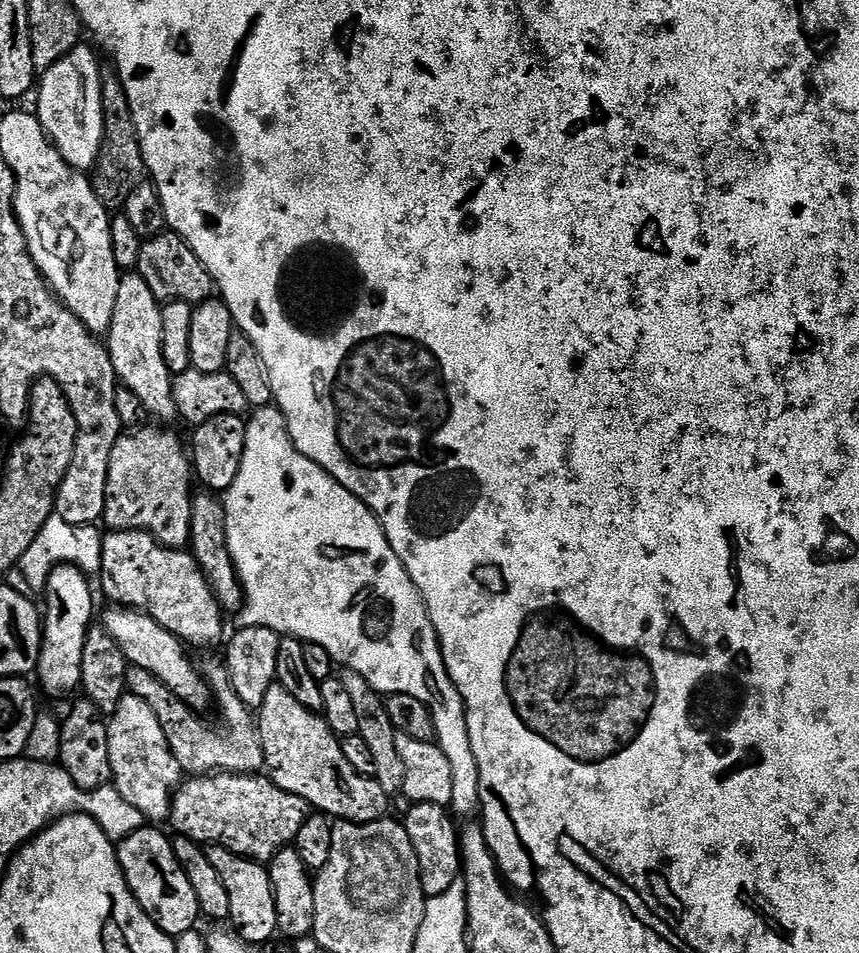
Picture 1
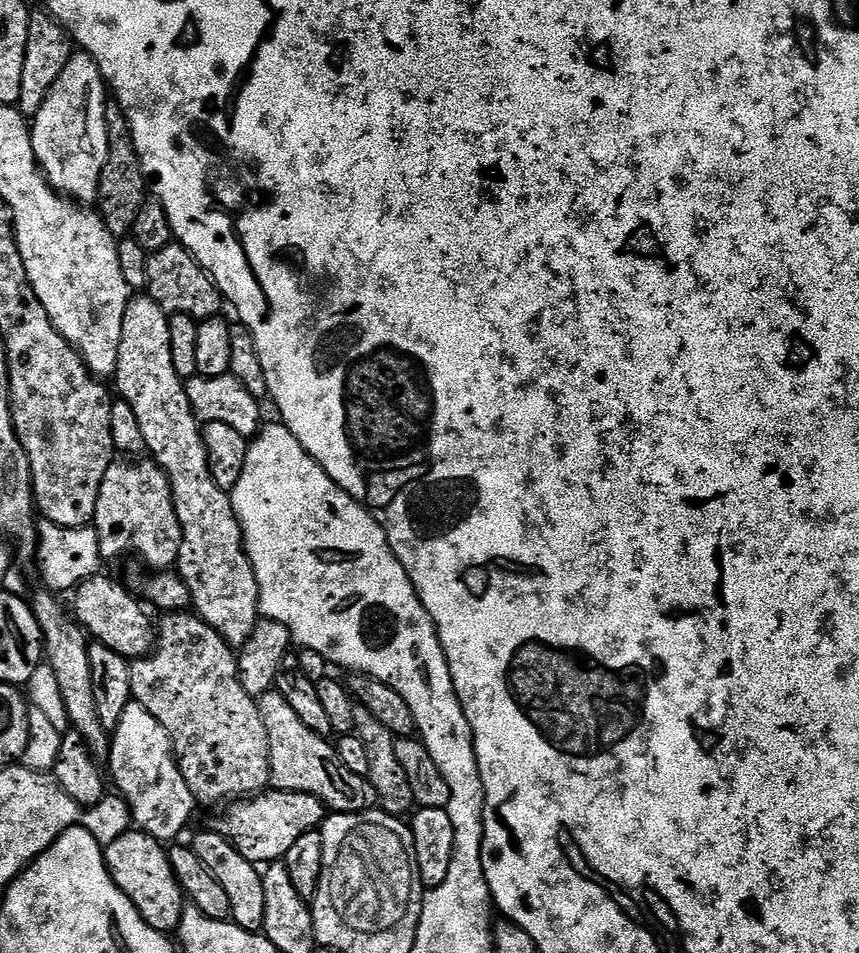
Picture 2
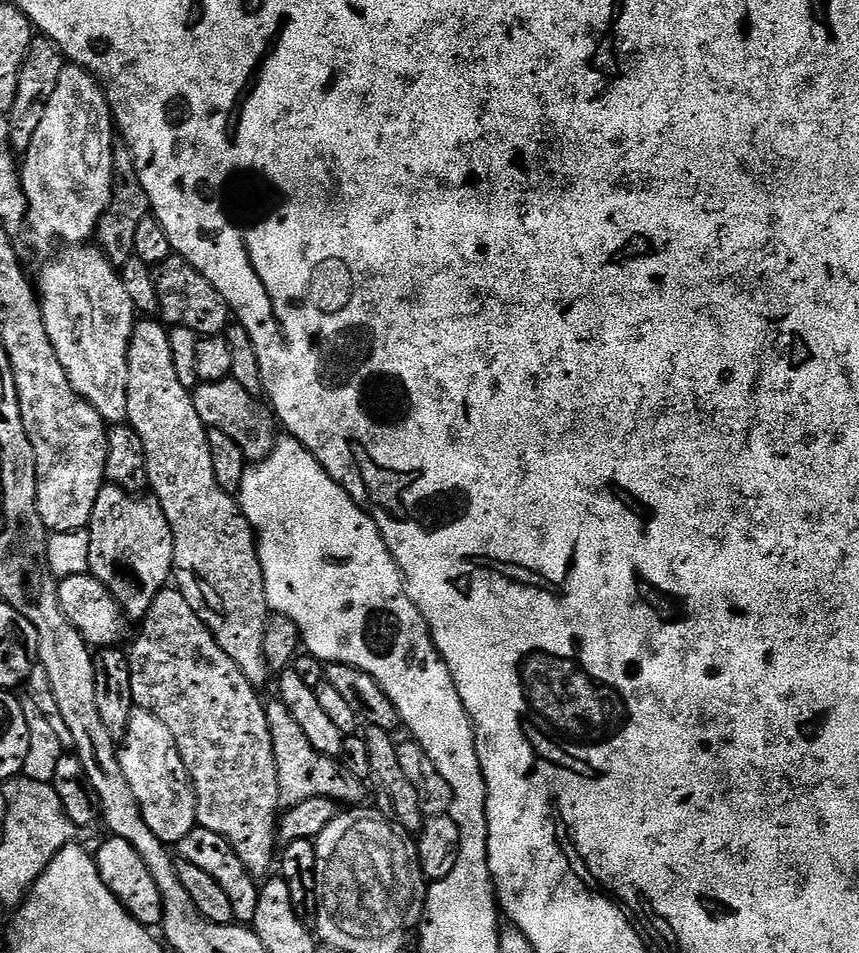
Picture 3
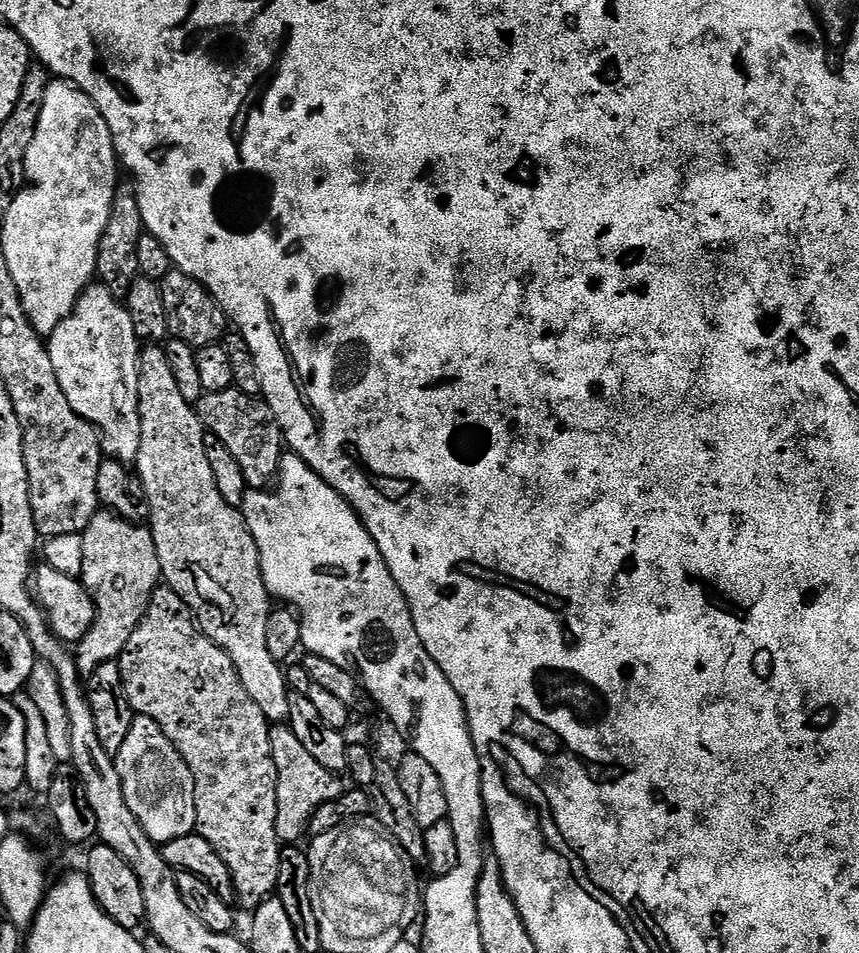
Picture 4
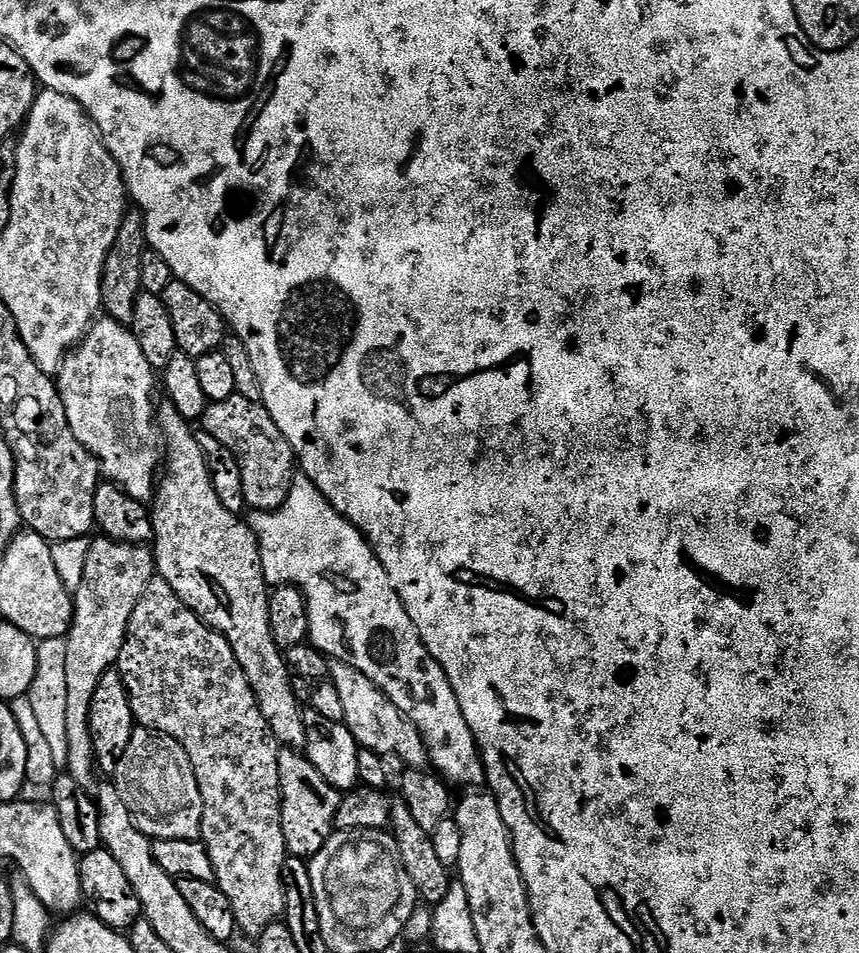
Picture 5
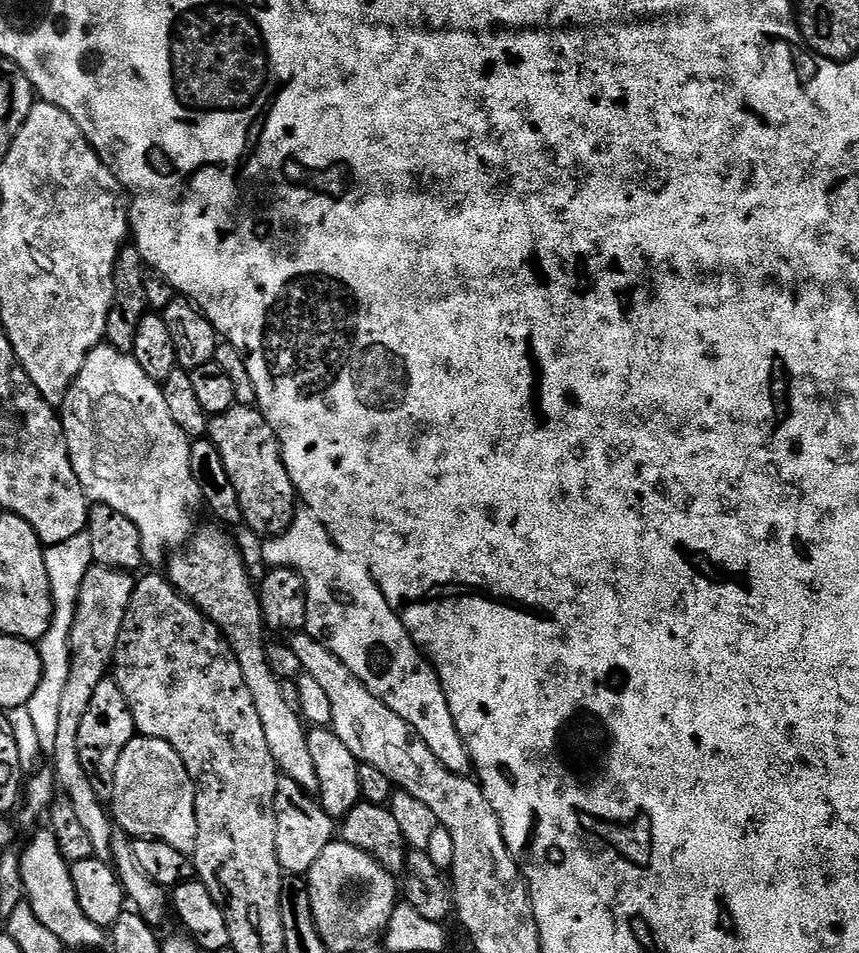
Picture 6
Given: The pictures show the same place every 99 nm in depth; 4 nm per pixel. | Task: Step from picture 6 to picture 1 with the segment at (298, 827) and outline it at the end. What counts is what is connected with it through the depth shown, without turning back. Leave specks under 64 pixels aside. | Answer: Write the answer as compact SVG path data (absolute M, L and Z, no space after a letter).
M279 682L266 690L266 702L258 709L258 731L268 779L305 800L317 813L329 818L337 816L337 821L354 824L368 824L389 815L390 795L376 779L358 774L358 770L346 762L341 737L332 731L323 715L302 706Z

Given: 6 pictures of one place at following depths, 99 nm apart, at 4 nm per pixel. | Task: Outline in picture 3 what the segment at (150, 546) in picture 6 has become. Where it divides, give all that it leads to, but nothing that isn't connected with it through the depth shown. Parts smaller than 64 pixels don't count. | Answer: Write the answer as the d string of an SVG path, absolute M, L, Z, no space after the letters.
M68 246L60 252L40 272L38 280L38 299L46 334L54 346L62 370L66 370L72 389L94 406L98 414L109 425L128 419L128 387L130 386L130 366L128 365L128 343L132 330L136 326L138 313L134 302L126 295L126 286L122 286L117 265L104 257L96 246Z

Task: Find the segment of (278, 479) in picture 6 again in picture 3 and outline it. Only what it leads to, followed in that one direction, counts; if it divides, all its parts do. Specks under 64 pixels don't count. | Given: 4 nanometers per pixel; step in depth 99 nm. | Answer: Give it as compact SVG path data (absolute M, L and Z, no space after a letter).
M229 378L209 384L197 383L192 392L192 401L204 427L226 434L226 438L234 438L234 442L238 442L238 446L244 452L245 461L264 460L270 454L270 450L274 450L278 439L278 421L271 407L257 397L246 394L246 390L242 390L242 386L238 386L236 380Z

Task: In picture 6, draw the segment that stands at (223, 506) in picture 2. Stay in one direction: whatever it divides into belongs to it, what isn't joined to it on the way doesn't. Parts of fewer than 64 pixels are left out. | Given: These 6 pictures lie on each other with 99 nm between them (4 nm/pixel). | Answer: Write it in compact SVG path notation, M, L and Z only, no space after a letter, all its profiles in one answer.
M197 527L191 540L167 561L167 579L172 581L181 596L192 601L209 620L213 620L228 637L228 644L234 650L238 662L242 666L242 678L246 678L246 686L250 686L250 694L254 694L254 706L258 706L258 718L262 718L262 730L266 734L266 746L270 746L270 754L274 758L277 769L288 776L304 792L319 793L318 774L314 774L314 762L310 758L308 745L308 728L299 712L290 710L286 698L282 698L282 681L270 670L270 662L266 662L266 625L260 609L260 593L254 583L254 576L248 573L244 565L244 556L236 549L236 544L227 536L225 529Z

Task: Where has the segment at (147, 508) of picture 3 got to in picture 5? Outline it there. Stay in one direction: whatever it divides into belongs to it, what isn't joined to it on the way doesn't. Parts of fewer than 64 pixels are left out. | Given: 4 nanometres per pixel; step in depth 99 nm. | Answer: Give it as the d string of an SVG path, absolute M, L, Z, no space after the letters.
M107 538L99 539L92 540L90 554L86 554L86 574L82 574L82 586L74 592L72 628L66 637L66 772L88 794L95 793L98 787L94 738L90 738L90 702L94 702L94 690L98 690L98 682L102 682L105 672L113 671L117 667L120 651L128 638L134 606L138 606L138 598L142 598L146 586L157 575L151 547Z

